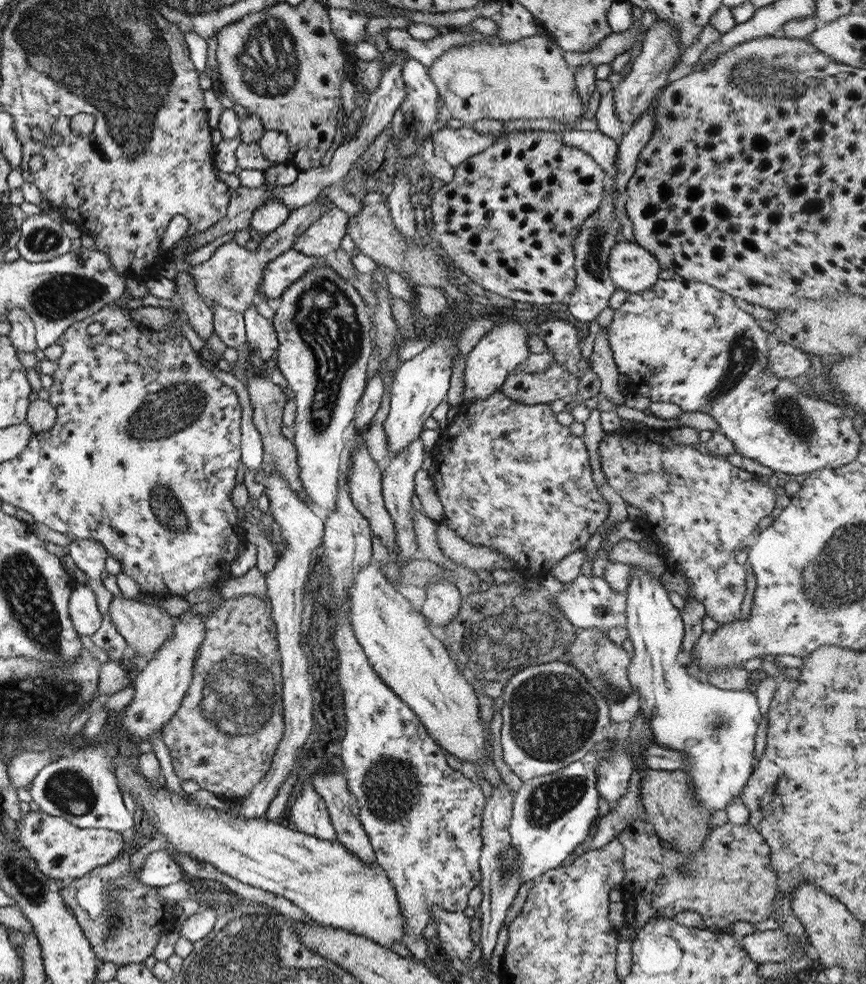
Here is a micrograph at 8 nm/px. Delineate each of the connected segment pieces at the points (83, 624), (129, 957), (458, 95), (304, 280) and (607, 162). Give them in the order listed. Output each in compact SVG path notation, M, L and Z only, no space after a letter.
M74 584L70 592L67 603L68 617L76 630L78 636L90 636L100 627L102 621L101 607L96 604L96 596L91 587L85 585Z
M114 860L103 867L94 868L91 872L73 879L67 887L61 888L60 897L62 903L75 917L97 960L113 964L115 968L121 968L125 964L142 963L147 956L152 955L161 933L174 927L175 902L163 899L157 894L157 889L157 887L140 883L140 868L133 871L129 866Z
M537 34L505 45L475 42L452 46L426 68L451 118L461 120L463 126L481 119L527 118L551 118L569 124L583 121L585 108L576 92L573 69L567 66L563 53L549 36Z
M315 266L287 287L279 298L279 307L272 317L277 338L277 368L287 380L292 400L296 403L292 429L298 466L299 483L309 500L331 512L336 507L337 474L343 448L343 430L352 422L365 383L365 367L371 355L369 311L352 284L345 282L328 266Z
M561 131L554 132L566 145L586 152L593 162L600 166L603 172L616 173L614 161L618 147L612 137L604 135L601 131Z

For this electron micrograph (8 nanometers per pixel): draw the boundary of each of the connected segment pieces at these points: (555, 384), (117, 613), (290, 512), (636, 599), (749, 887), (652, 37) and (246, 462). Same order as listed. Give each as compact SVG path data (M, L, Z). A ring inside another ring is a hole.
M551 361L543 370L528 373L527 371L513 371L509 372L504 377L503 384L499 390L505 395L509 396L511 400L526 405L552 403L554 400L562 399L569 401L578 392L578 377L571 374L557 364L555 361Z
M113 595L105 608L115 630L124 638L126 645L132 648L137 655L154 653L172 633L175 618L171 617L159 605L148 605L135 601L135 599Z
M267 476L260 479L265 486L264 494L268 500L268 510L272 520L279 525L279 533L284 542L282 553L275 561L273 568L263 575L266 584L266 596L270 600L271 620L276 629L276 641L281 663L284 732L274 753L274 758L265 776L251 789L251 792L241 800L240 805L233 811L243 819L255 819L265 814L271 799L276 795L279 785L286 779L294 766L298 749L310 742L313 735L312 702L307 674L307 660L299 647L299 616L301 616L301 603L303 582L309 572L311 552L322 543L324 523L313 515L313 512L297 496L293 489L289 489L287 482L281 476Z
M629 565L628 584L625 595L626 635L633 645L633 655L628 666L629 684L639 699L639 716L645 716L649 724L649 734L654 736L654 744L681 752L685 758L686 773L690 774L692 791L698 803L710 810L724 808L733 797L739 797L751 774L753 760L753 736L759 726L759 706L757 698L749 691L725 691L701 682L698 677L675 661L675 655L681 650L684 635L682 618L668 599L668 592L659 581L659 576L637 565Z
M633 819L627 823L625 829L617 833L615 840L624 848L622 863L624 875L620 884L623 891L632 894L635 900L633 914L626 918L626 924L636 932L639 927L645 926L652 918L672 918L679 911L696 912L704 922L706 931L726 931L733 922L763 922L768 920L774 910L772 900L776 900L778 886L776 876L771 868L769 853L770 848L764 839L748 824L730 824L725 822L722 826L712 828L711 833L705 837L702 848L692 856L684 856L673 851L666 841L655 836L653 826L640 819Z
M655 20L646 31L641 42L641 50L633 60L630 71L612 90L613 108L621 125L621 134L625 133L638 116L650 107L660 89L671 79L671 69L675 68L674 64L680 57L680 51L683 51L683 48L678 47L676 40L678 40L678 30L665 24L665 20Z
M218 369L217 379L229 386L238 396L240 416L240 461L247 470L260 470L262 466L262 442L260 432L253 426L252 406L246 386L232 374Z

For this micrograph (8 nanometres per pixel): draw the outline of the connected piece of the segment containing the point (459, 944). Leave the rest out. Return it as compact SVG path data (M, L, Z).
M438 906L430 908L429 920L437 924L437 938L441 942L441 948L450 959L457 959L461 963L467 963L467 956L473 950L473 941L469 939L471 924L470 918L461 912L449 912Z

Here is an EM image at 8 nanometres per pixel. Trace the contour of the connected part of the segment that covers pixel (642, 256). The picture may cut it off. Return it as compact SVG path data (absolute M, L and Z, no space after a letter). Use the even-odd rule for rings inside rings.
M619 241L608 253L608 274L615 290L645 292L656 284L661 266L651 252L632 241Z

